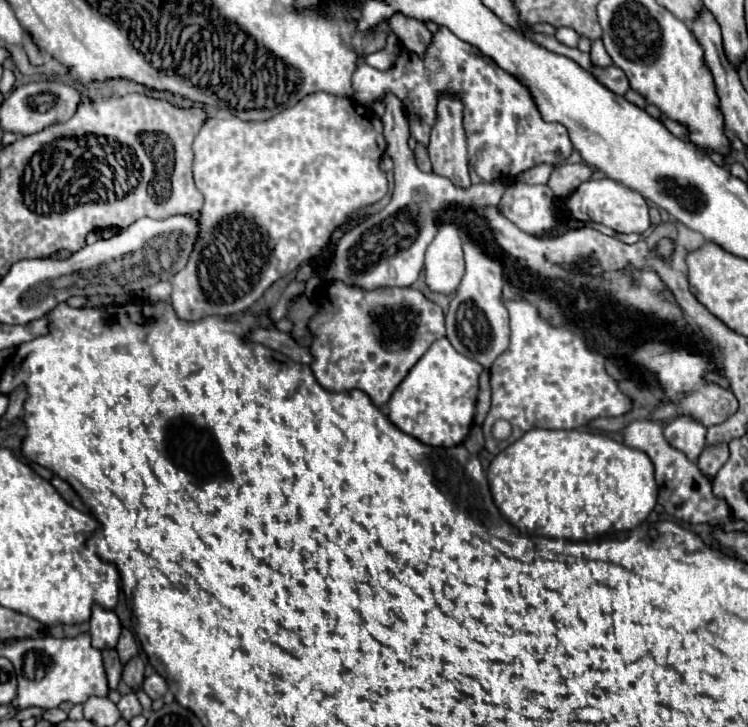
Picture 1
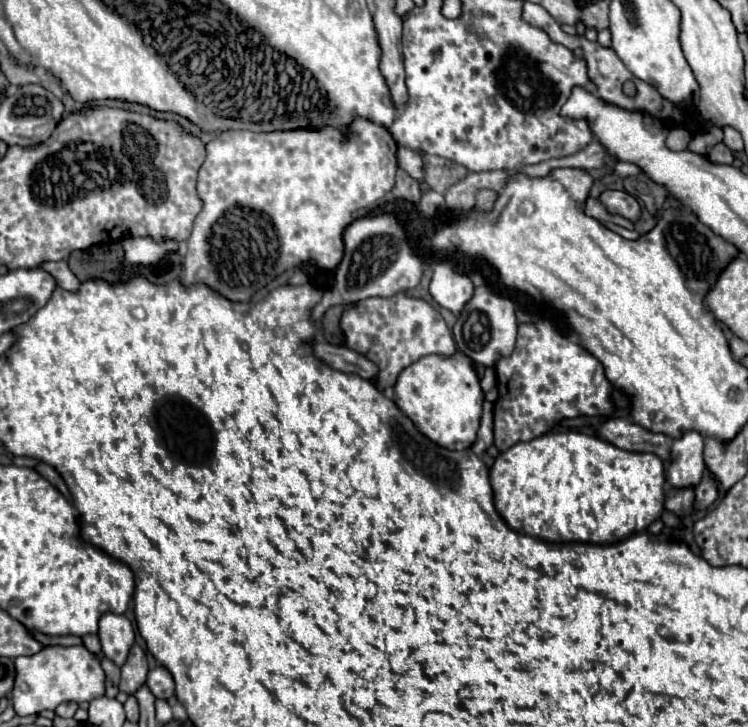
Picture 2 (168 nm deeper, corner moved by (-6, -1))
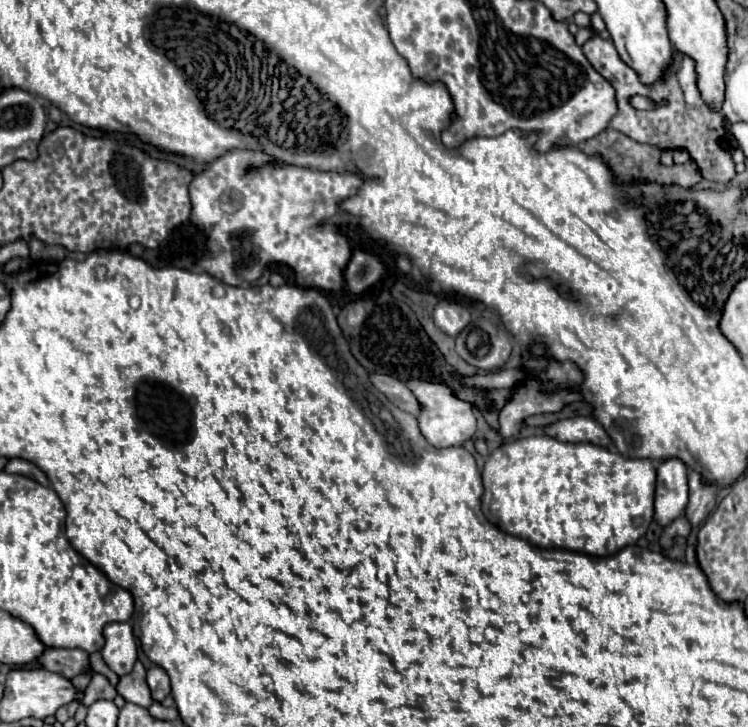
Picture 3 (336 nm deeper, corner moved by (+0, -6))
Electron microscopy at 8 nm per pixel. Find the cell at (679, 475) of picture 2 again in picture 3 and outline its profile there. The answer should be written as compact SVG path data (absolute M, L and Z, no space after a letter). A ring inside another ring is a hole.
M679 458L663 460L657 468L657 492L655 492L655 520L667 526L683 514L689 502L687 466Z

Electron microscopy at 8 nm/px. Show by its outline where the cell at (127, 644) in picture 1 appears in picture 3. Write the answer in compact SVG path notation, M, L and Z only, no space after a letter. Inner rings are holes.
M139 660L135 662L135 666L129 674L119 678L115 688L125 698L125 702L133 702L133 704L143 706L143 708L149 708L149 704L153 702L151 694L149 694L149 686L145 682L145 668Z

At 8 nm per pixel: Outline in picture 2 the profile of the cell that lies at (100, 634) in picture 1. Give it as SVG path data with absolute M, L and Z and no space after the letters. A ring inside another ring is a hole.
M105 613L99 621L99 639L103 655L121 667L127 661L131 645L135 643L135 631L125 615Z

